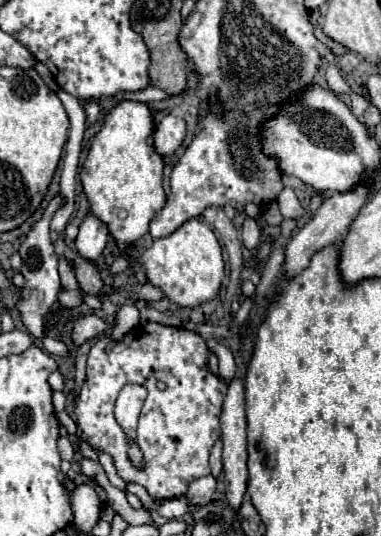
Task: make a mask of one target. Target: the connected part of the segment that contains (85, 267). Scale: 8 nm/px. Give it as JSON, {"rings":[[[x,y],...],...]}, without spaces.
{"rings":[[[56,240],[54,246],[56,246],[56,254],[60,258],[66,258],[68,264],[74,268],[74,276],[76,276],[80,288],[88,294],[98,296],[100,290],[102,290],[102,280],[100,280],[100,274],[96,270],[96,264],[84,260],[76,250],[68,248],[64,240]]]}

